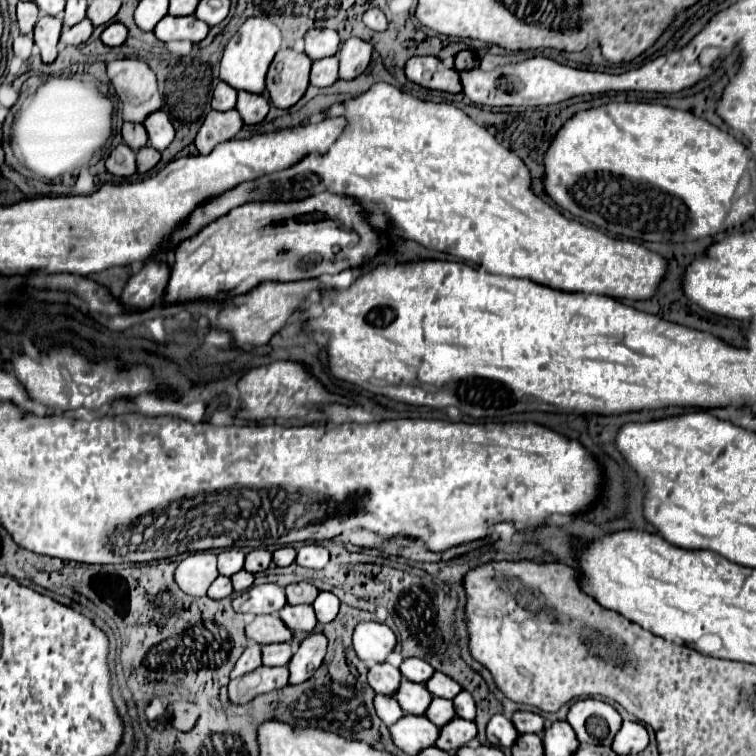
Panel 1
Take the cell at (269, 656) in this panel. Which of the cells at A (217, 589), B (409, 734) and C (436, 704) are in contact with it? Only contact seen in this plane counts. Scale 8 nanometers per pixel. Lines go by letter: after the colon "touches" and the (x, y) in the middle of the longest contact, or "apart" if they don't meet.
A: apart
B: apart
C: apart

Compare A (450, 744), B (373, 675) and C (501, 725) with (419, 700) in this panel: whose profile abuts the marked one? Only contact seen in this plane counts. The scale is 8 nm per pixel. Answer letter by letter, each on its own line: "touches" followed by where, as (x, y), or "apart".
A: apart
B: touches (398, 686)
C: apart

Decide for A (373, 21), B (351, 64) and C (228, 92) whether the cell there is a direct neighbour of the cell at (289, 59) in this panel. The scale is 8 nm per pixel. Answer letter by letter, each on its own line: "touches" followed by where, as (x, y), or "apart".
A: apart
B: apart
C: apart

